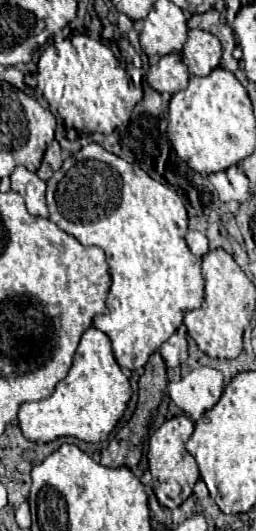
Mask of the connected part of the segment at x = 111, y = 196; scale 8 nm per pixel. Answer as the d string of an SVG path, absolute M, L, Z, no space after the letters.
M92 142L88 146L84 146L80 152L68 156L62 164L62 168L58 172L54 172L54 176L48 180L48 190L46 190L46 200L48 200L48 210L50 210L50 220L60 228L64 230L66 234L74 236L80 244L84 246L100 246L104 252L106 252L106 260L108 260L108 266L110 266L110 274L112 274L112 288L110 288L110 294L108 294L108 312L106 314L98 314L94 316L94 328L102 330L104 334L108 334L108 338L112 340L112 348L114 348L114 356L116 356L116 362L122 366L122 368L128 368L128 370L138 370L142 368L150 354L154 354L176 330L178 326L182 324L184 320L184 312L186 310L194 310L202 304L204 300L204 278L202 278L202 272L200 272L200 258L194 256L190 252L190 248L186 246L186 232L188 232L188 216L186 216L186 208L180 200L180 196L174 192L174 188L169 184L162 184L152 180L138 164L128 164L126 160L118 158L116 154L110 154L106 152L100 144Z

